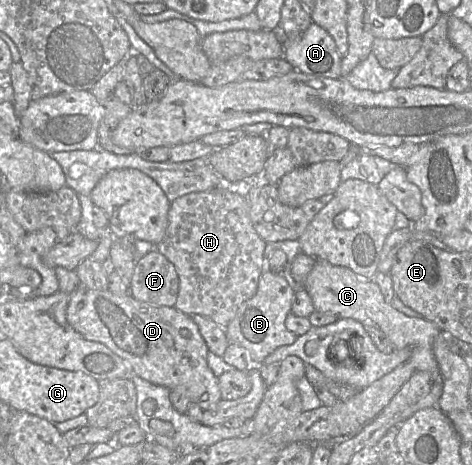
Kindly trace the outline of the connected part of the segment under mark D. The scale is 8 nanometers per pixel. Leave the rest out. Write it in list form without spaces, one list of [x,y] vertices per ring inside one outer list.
[[[79,283],[69,295],[66,319],[71,327],[83,338],[100,342],[121,357],[129,366],[132,375],[137,375],[155,385],[169,389],[182,388],[191,402],[203,411],[221,400],[218,377],[215,376],[207,362],[208,346],[197,324],[190,315],[174,306],[155,306],[138,301],[129,293],[117,295],[107,290],[91,290]]]

